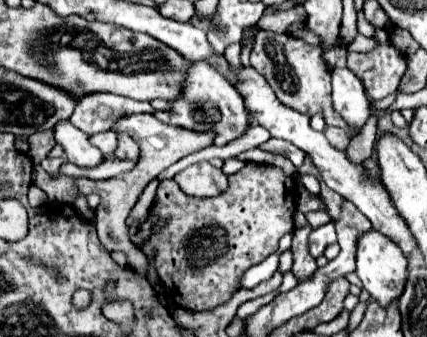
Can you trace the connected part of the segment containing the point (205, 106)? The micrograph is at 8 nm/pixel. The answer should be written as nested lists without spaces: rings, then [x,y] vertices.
[[[194,62],[190,68],[190,74],[184,82],[184,94],[180,100],[174,102],[170,112],[160,112],[160,120],[166,124],[182,126],[188,130],[210,130],[214,134],[214,144],[224,146],[230,140],[238,138],[248,128],[248,116],[242,104],[242,96],[236,94],[234,86],[226,76],[222,76],[214,66],[208,62]]]

